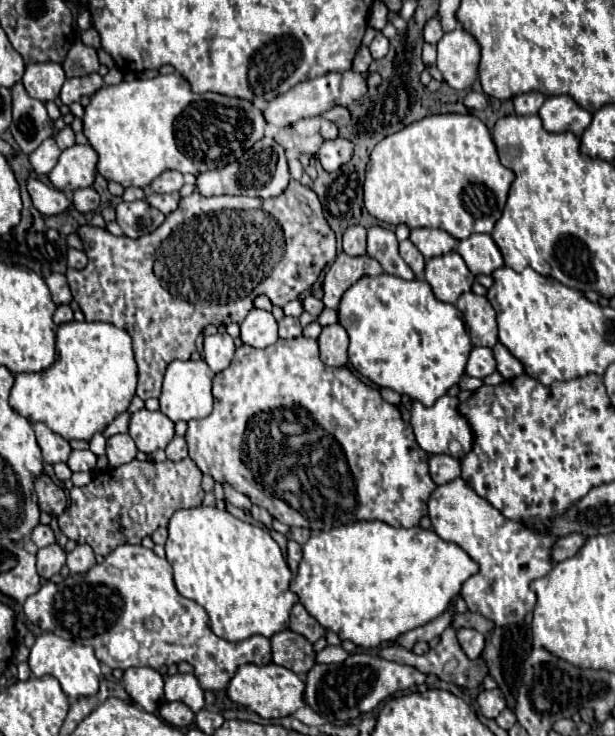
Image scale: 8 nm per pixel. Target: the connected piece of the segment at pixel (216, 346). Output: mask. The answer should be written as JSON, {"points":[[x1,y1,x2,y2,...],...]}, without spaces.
{"points":[[215,333,205,337,203,343,203,359,207,361,213,373,219,373,231,365,235,353,235,343,227,333]]}

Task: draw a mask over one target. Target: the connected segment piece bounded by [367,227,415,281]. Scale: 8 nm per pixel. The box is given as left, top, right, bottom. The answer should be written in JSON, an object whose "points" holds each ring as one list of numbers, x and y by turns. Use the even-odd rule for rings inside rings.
{"points":[[371,227,367,231,367,255,377,259,387,273,411,281,411,279,415,279,415,273,401,259,397,247,399,247,399,241,391,229]]}

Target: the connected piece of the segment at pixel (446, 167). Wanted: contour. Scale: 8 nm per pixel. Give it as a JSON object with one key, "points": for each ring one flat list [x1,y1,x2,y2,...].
{"points":[[449,113,449,115,431,115,431,117,425,117,421,121,415,121,407,127,403,127,401,131,385,137,381,143,375,145,375,149,371,151,371,161,367,165,367,173,365,173,365,185,363,185,363,191,365,191,365,207,367,211,377,217,379,221,385,221,385,223,391,223,391,225,399,225,399,223,405,223,407,227,431,227,431,229,441,229,441,231,447,231,451,237,455,239,467,239,469,235,473,233,491,233,495,223,499,221,501,213,503,213,503,207,505,207,505,201,507,201,507,193,509,193,509,187,515,179,515,173,507,167,501,165,499,157,497,157,497,149,495,149,495,143,493,143,493,137,491,137,491,131,487,129,487,125,477,119,475,115,457,115,457,113]]}

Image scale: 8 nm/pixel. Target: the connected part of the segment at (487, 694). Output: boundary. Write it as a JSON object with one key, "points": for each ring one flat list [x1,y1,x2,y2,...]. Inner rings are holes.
{"points":[[491,689,491,691,481,691,477,697,479,711,487,719,495,719,503,709,505,709,505,697,501,689]]}

